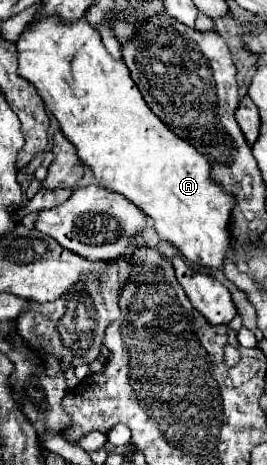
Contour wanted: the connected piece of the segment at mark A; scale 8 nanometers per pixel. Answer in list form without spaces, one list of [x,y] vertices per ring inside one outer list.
[[[46,17],[46,21],[34,21],[34,25],[26,25],[26,29],[22,31],[22,35],[20,35],[18,41],[16,41],[16,49],[18,49],[18,75],[24,77],[26,81],[30,81],[30,83],[36,87],[38,95],[40,95],[42,101],[46,103],[46,109],[58,119],[60,131],[62,131],[64,137],[70,139],[70,143],[74,145],[74,149],[76,149],[76,153],[78,153],[78,157],[80,157],[80,161],[92,169],[96,181],[98,181],[102,187],[124,195],[124,197],[126,197],[128,201],[132,201],[138,209],[142,209],[142,211],[154,221],[154,227],[156,227],[158,235],[160,235],[162,239],[174,243],[190,263],[204,265],[204,267],[222,267],[222,261],[224,261],[226,251],[228,251],[228,247],[230,247],[228,223],[230,223],[230,211],[232,211],[232,207],[234,207],[234,203],[236,203],[234,197],[232,197],[232,195],[226,195],[226,193],[220,189],[220,185],[210,179],[210,163],[208,163],[190,143],[186,143],[184,139],[180,139],[178,135],[174,135],[174,133],[150,111],[150,107],[148,107],[146,101],[142,99],[142,93],[138,91],[136,83],[132,81],[132,77],[130,77],[130,73],[128,73],[128,67],[126,67],[122,61],[114,59],[114,57],[104,49],[98,31],[96,31],[94,27],[90,27],[84,17],[80,17],[78,21],[74,21],[74,23],[70,23],[70,25],[66,25],[64,21],[58,21],[58,17]]]

